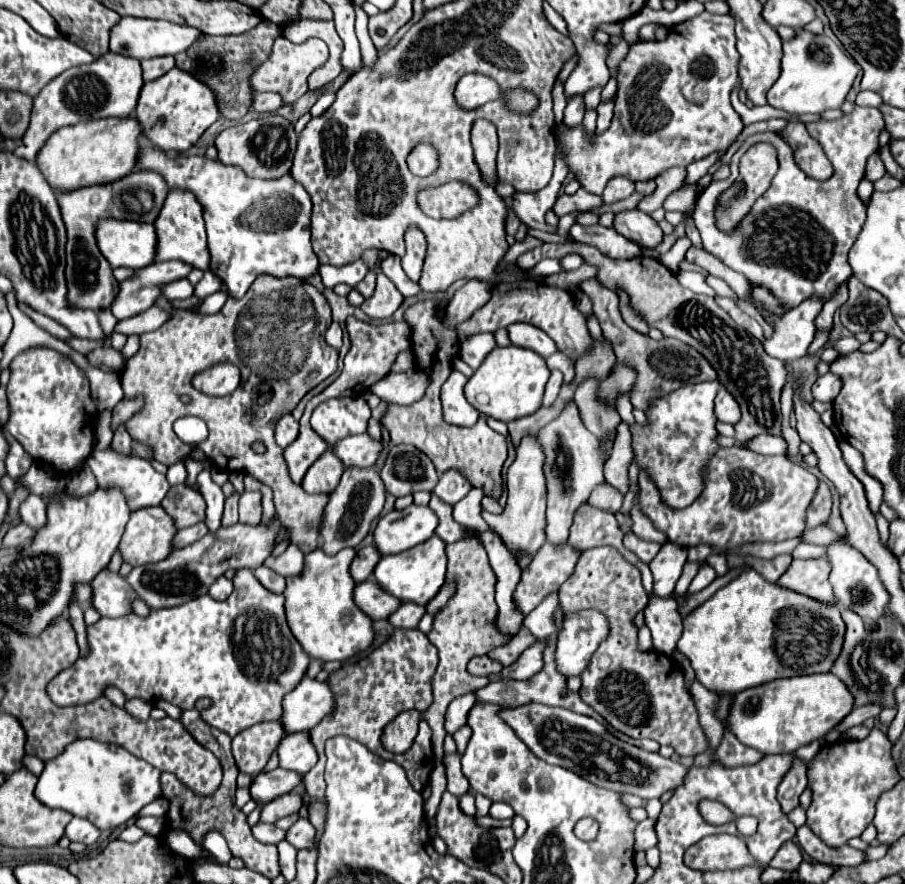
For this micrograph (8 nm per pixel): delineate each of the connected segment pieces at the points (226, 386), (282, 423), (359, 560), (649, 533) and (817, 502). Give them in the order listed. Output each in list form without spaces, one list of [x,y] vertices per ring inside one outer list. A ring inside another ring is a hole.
[[[222,361],[208,367],[200,375],[194,375],[192,385],[206,395],[228,395],[240,385],[240,369],[228,361]]]
[[[284,415],[276,425],[276,443],[284,449],[298,437],[298,421],[292,415]]]
[[[368,545],[368,547],[362,547],[356,555],[356,559],[352,561],[352,577],[356,579],[356,583],[360,581],[366,581],[368,577],[372,577],[374,573],[374,567],[376,563],[380,561],[380,551],[376,549],[376,545]]]
[[[636,501],[632,507],[632,531],[644,541],[656,541],[656,543],[666,541],[664,535],[660,535],[656,531],[656,527],[652,527],[652,523],[648,523],[648,519],[644,519],[644,515],[640,515],[640,507],[636,507]]]
[[[820,483],[814,497],[812,497],[812,503],[806,511],[806,527],[822,525],[830,517],[830,507],[832,507],[830,489],[826,483]]]

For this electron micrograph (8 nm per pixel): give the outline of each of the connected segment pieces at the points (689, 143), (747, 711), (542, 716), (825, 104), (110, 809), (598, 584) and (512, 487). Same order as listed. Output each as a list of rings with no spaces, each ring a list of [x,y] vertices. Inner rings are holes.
[[[708,11],[700,13],[698,17],[692,17],[690,21],[678,23],[674,27],[668,29],[668,37],[664,41],[638,41],[632,43],[628,49],[628,55],[624,57],[624,87],[618,85],[616,97],[614,97],[614,115],[618,119],[622,119],[624,115],[624,123],[618,119],[612,119],[612,125],[606,133],[602,133],[600,137],[594,137],[592,141],[586,141],[582,127],[578,129],[564,129],[562,133],[562,147],[566,153],[566,161],[562,159],[561,145],[559,135],[565,127],[563,123],[557,126],[555,130],[556,153],[554,153],[554,175],[548,187],[544,187],[544,191],[538,191],[536,195],[532,193],[514,193],[514,201],[512,201],[512,211],[514,215],[520,219],[520,223],[534,227],[534,229],[542,229],[548,233],[554,233],[556,227],[546,225],[544,221],[544,213],[548,209],[552,209],[554,201],[556,201],[556,193],[562,187],[562,181],[566,179],[566,175],[572,171],[576,177],[580,177],[582,187],[592,193],[592,195],[602,195],[606,183],[616,177],[628,177],[630,181],[648,181],[648,179],[656,179],[662,171],[682,165],[688,167],[690,163],[726,149],[736,137],[738,133],[744,129],[742,121],[738,115],[732,115],[734,109],[730,105],[730,91],[736,89],[740,85],[740,79],[736,77],[736,63],[738,63],[738,55],[736,55],[736,39],[734,39],[735,19],[731,15],[712,15]]]
[[[832,673],[802,675],[790,679],[776,679],[754,689],[740,691],[734,697],[728,717],[730,731],[748,747],[764,755],[792,753],[816,739],[822,739],[830,729],[854,709],[854,697],[848,687]]]
[[[526,703],[516,709],[504,709],[502,717],[540,759],[570,769],[572,773],[584,777],[598,787],[632,793],[648,801],[652,797],[662,797],[670,789],[676,789],[686,775],[686,769],[678,761],[664,759],[660,753],[650,753],[628,745],[610,735],[606,727],[602,727],[596,719],[578,715],[568,709],[548,707],[542,703]],[[628,759],[638,763],[636,771],[630,765],[632,761]]]
[[[800,29],[790,41],[782,43],[782,51],[782,73],[766,95],[770,107],[802,115],[838,109],[844,103],[858,75],[858,67],[830,37],[814,35],[806,29]]]
[[[80,739],[70,743],[68,749],[58,755],[56,759],[46,761],[46,767],[36,785],[36,799],[42,801],[50,809],[62,809],[76,817],[84,817],[94,823],[98,829],[114,829],[132,817],[138,815],[142,807],[156,801],[160,797],[160,771],[154,769],[150,763],[134,757],[126,749],[118,745],[108,745],[92,739]]]
[[[592,547],[588,551],[582,551],[574,573],[562,585],[562,593],[560,593],[562,615],[568,617],[570,613],[582,611],[586,607],[598,609],[608,619],[610,633],[598,645],[596,653],[590,659],[588,669],[582,673],[582,687],[578,693],[580,693],[580,699],[584,703],[588,703],[594,711],[598,711],[616,731],[620,731],[628,737],[634,737],[634,739],[654,739],[660,745],[672,745],[680,757],[694,757],[708,749],[708,739],[700,727],[694,699],[684,685],[684,673],[680,671],[678,663],[672,657],[658,653],[658,651],[640,651],[638,649],[638,627],[634,625],[634,617],[638,611],[644,609],[644,597],[648,597],[648,595],[642,587],[640,571],[634,565],[630,565],[620,555],[618,549]]]
[[[534,437],[522,439],[522,443],[516,449],[516,459],[510,465],[506,473],[506,487],[508,487],[508,501],[502,513],[492,514],[482,511],[481,516],[490,525],[490,529],[500,535],[506,549],[512,553],[512,557],[518,557],[520,553],[536,553],[544,543],[544,453],[540,451],[540,445]]]

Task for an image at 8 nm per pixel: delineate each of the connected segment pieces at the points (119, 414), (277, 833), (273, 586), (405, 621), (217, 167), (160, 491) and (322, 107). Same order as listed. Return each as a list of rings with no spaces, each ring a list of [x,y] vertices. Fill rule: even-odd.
[[[136,395],[136,397],[126,397],[122,399],[112,413],[112,429],[116,429],[116,425],[124,423],[126,419],[130,419],[134,413],[138,413],[144,407],[144,397]]]
[[[258,821],[258,823],[252,827],[252,835],[254,835],[258,841],[262,841],[262,843],[272,843],[272,845],[276,845],[278,841],[284,839],[286,833],[284,833],[282,829],[278,829],[276,825]]]
[[[258,567],[258,569],[254,571],[254,575],[256,575],[256,579],[258,579],[268,591],[272,591],[272,593],[282,593],[282,591],[284,591],[284,577],[278,575],[276,571],[272,571],[270,567]]]
[[[402,603],[402,607],[388,617],[388,621],[394,627],[416,629],[418,627],[418,621],[422,619],[424,613],[426,613],[426,609],[422,605],[418,605],[418,603]]]
[[[142,149],[138,157],[140,169],[152,169],[160,171],[164,175],[168,187],[180,187],[188,189],[194,195],[200,197],[200,203],[204,205],[204,221],[208,231],[208,249],[212,255],[210,271],[220,277],[220,281],[228,287],[228,295],[234,299],[242,299],[248,291],[248,287],[254,283],[254,279],[262,273],[268,273],[272,277],[298,277],[306,281],[308,277],[318,273],[318,257],[312,251],[310,245],[310,211],[312,201],[306,189],[302,189],[302,197],[294,195],[296,181],[292,175],[282,175],[278,179],[256,179],[248,177],[240,167],[224,165],[220,161],[212,161],[208,157],[166,157],[164,151],[156,149]]]
[[[112,447],[104,449],[104,451],[92,451],[92,455],[88,457],[88,467],[92,469],[98,485],[102,487],[120,487],[126,493],[128,505],[132,511],[136,511],[136,507],[152,507],[152,505],[160,505],[160,501],[166,497],[170,483],[168,479],[158,473],[152,465],[148,465],[144,459],[138,457],[124,457],[116,451],[112,451]]]
[[[327,92],[321,95],[317,102],[310,109],[312,117],[322,115],[332,105],[335,100],[335,93]]]

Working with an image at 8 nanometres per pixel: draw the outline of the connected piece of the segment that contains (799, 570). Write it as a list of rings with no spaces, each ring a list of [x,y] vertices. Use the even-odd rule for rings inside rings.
[[[792,559],[788,571],[778,579],[780,585],[812,595],[814,599],[824,599],[824,603],[834,601],[832,585],[828,583],[828,561],[826,559]]]

